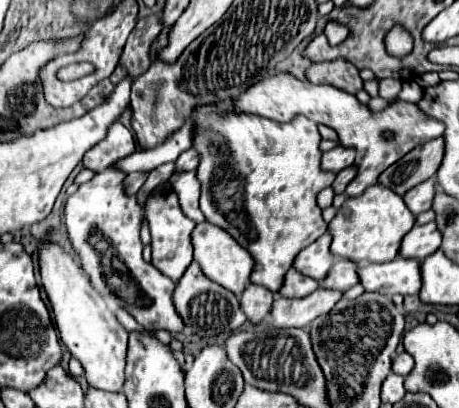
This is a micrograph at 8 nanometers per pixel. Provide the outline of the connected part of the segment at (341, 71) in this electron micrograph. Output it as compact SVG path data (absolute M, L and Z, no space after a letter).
M332 60L332 62L318 62L306 68L306 80L312 84L332 84L350 94L356 94L364 82L358 74L358 68L348 60Z

